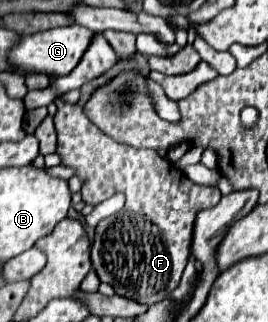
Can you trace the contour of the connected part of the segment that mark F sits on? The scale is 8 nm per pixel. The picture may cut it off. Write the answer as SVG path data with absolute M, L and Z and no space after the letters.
M63 95L55 97L55 105L57 105L55 127L57 127L57 139L59 139L57 153L61 155L63 165L75 167L77 177L83 181L83 203L101 203L113 197L115 193L125 195L125 207L119 213L99 221L99 225L95 227L91 261L99 281L109 283L117 295L137 303L155 305L167 299L179 285L185 263L189 261L195 217L201 209L207 209L219 203L221 199L219 189L191 183L177 165L159 157L153 149L137 149L107 137L87 119L83 105L67 103Z

